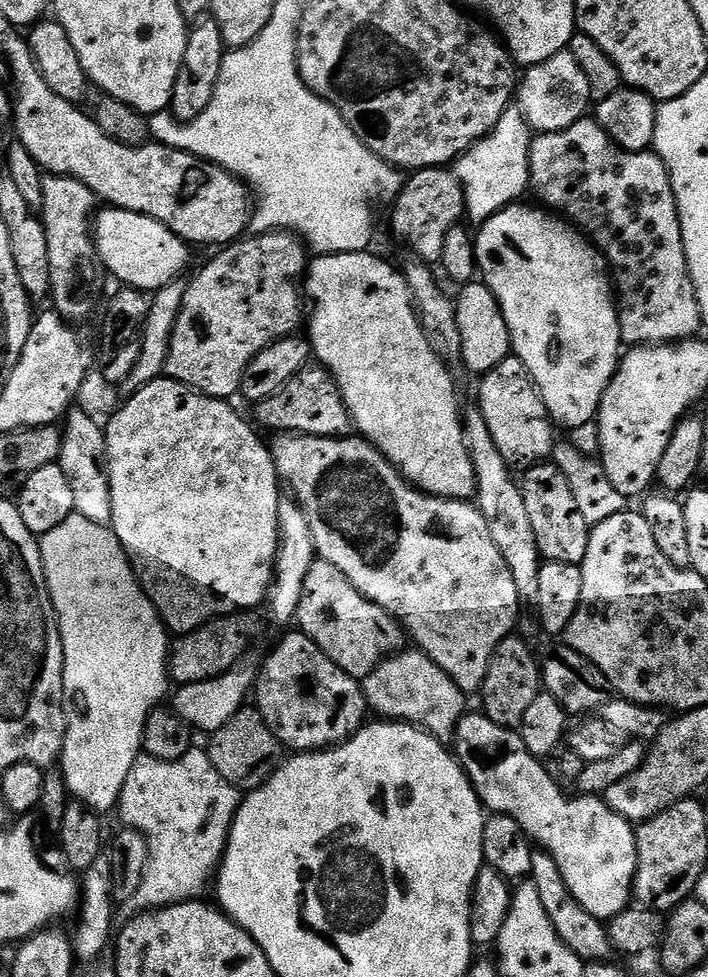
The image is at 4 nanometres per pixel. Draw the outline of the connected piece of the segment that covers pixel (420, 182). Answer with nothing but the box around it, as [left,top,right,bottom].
[392,167,466,262]

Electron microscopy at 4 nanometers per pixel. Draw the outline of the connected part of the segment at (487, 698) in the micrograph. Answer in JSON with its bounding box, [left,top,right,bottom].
[482,634,542,729]

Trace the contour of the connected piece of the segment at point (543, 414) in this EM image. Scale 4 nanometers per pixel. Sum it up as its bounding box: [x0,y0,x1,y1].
[478,354,558,466]

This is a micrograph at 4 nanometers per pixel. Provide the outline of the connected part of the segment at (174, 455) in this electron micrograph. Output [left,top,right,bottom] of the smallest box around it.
[104,378,282,636]

